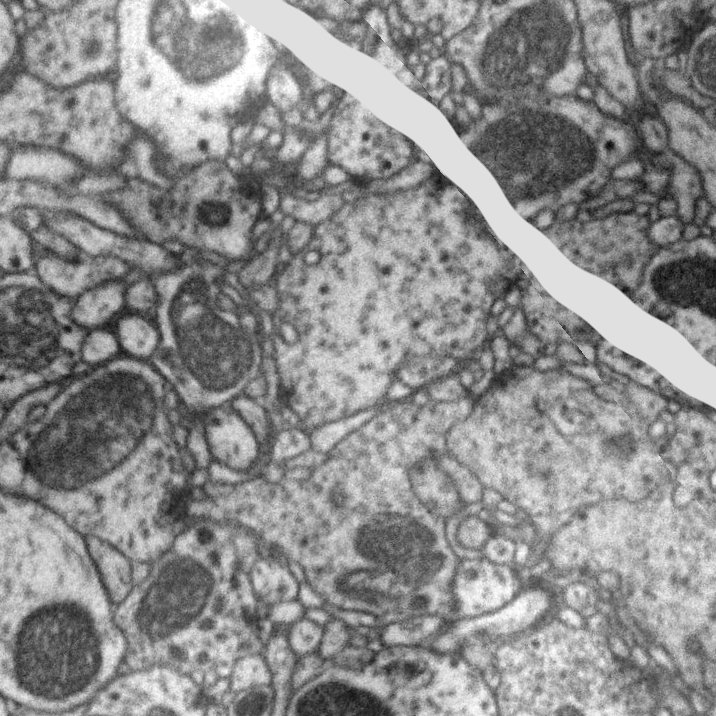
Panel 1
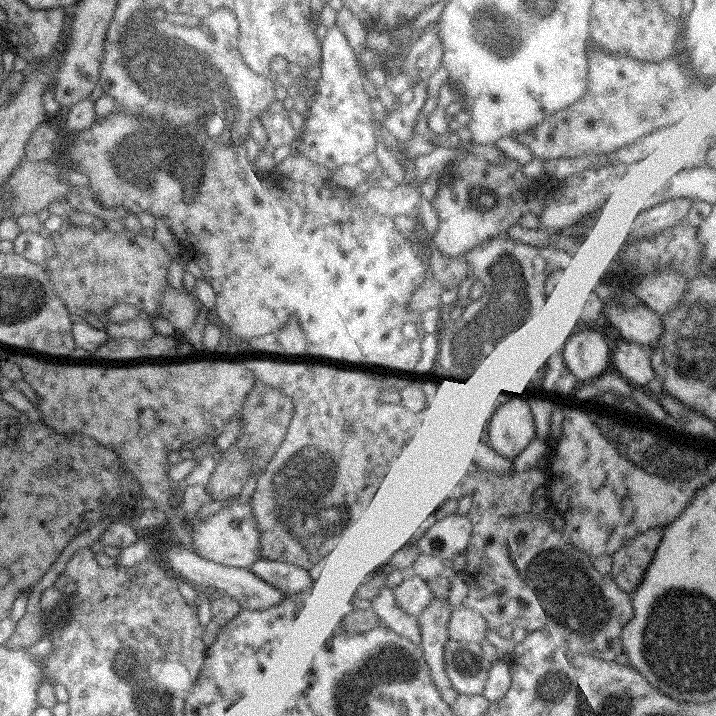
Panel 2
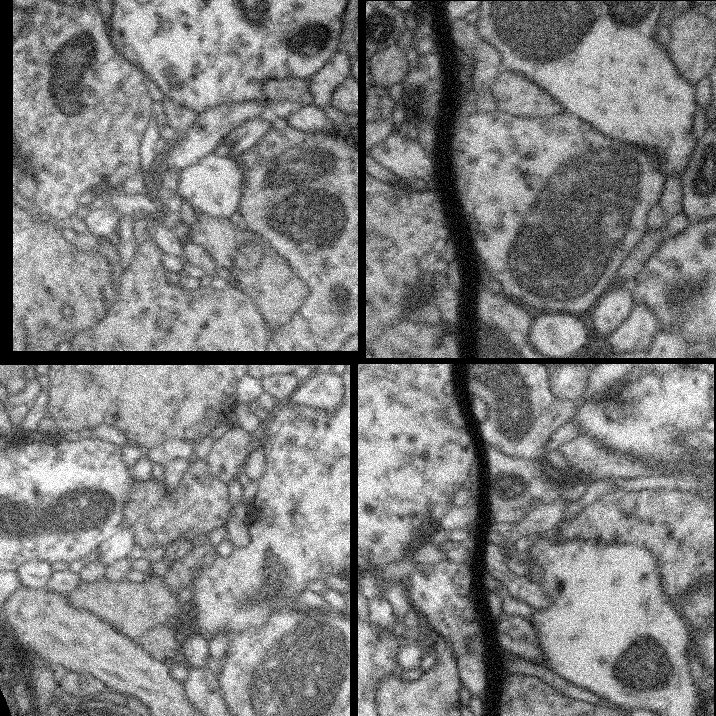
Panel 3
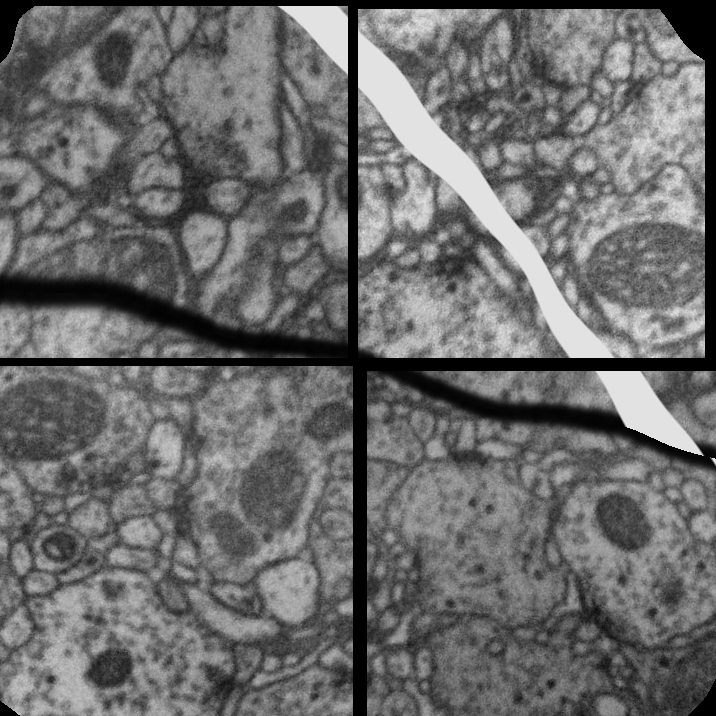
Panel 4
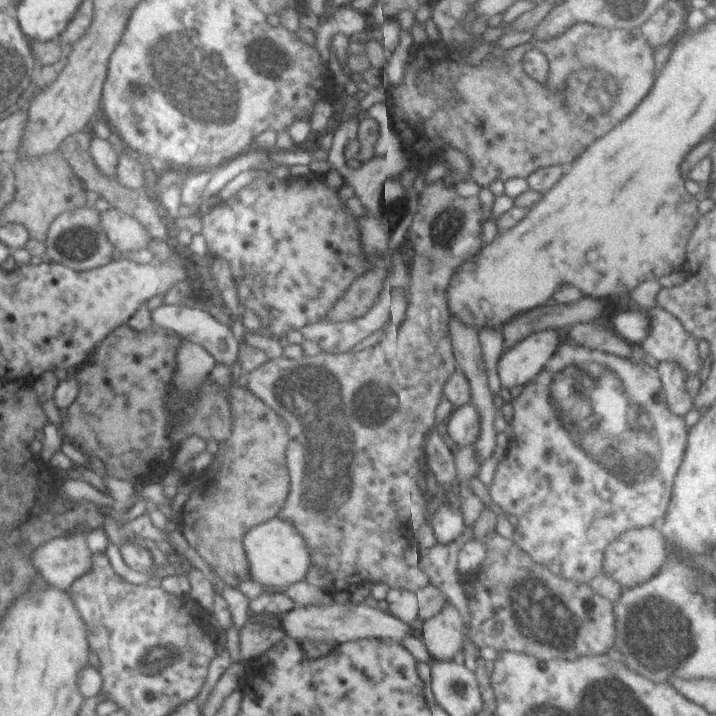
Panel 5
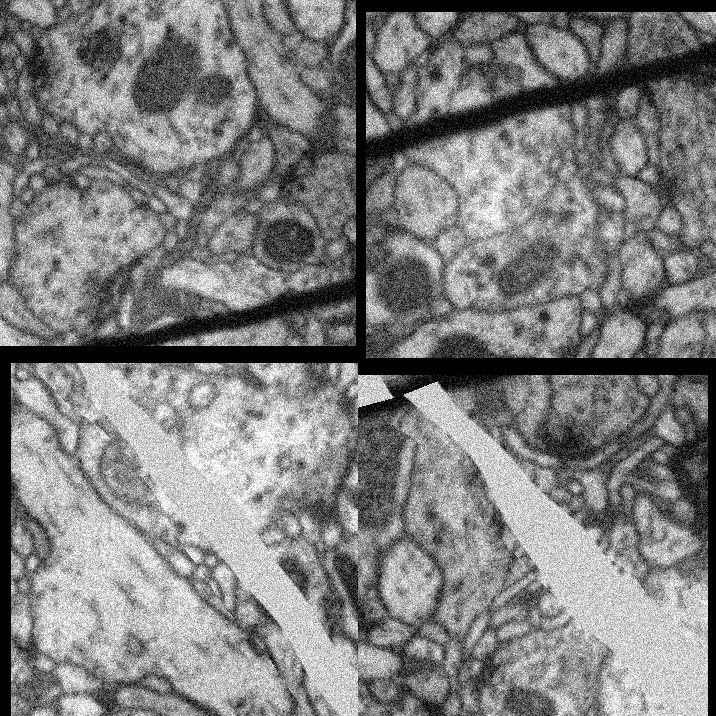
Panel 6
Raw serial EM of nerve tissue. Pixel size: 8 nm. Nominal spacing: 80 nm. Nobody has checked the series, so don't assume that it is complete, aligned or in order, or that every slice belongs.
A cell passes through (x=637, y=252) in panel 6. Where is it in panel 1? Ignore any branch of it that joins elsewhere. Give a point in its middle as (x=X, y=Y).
(x=253, y=672)

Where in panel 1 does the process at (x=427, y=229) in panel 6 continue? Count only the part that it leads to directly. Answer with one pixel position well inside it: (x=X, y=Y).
(x=116, y=569)

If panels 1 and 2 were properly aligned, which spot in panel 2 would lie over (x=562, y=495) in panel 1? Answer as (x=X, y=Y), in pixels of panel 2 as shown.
(x=137, y=435)

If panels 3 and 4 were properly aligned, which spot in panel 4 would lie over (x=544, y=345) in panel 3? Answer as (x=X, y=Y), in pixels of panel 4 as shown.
(x=216, y=238)

